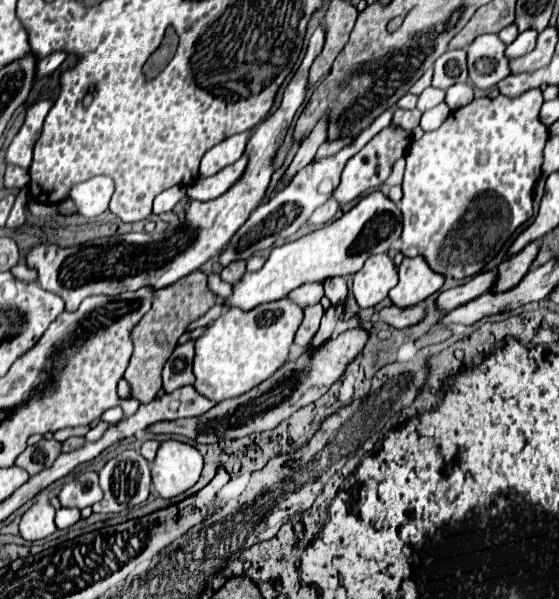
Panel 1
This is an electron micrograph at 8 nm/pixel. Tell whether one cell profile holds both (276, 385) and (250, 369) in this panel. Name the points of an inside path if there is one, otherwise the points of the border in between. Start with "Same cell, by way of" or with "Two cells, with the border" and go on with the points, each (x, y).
Two cells, with the border (217, 404), (251, 391), (260, 383), (272, 377), (287, 362)

